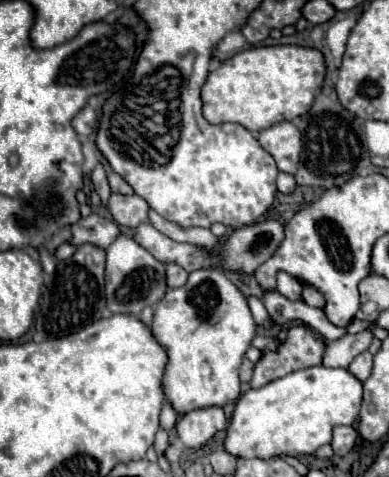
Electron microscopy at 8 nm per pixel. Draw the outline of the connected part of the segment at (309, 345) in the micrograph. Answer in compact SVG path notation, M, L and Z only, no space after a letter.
M294 326L288 330L286 344L278 352L264 352L256 362L252 388L260 388L276 378L282 378L294 370L318 366L322 362L326 344L318 340L308 328Z

